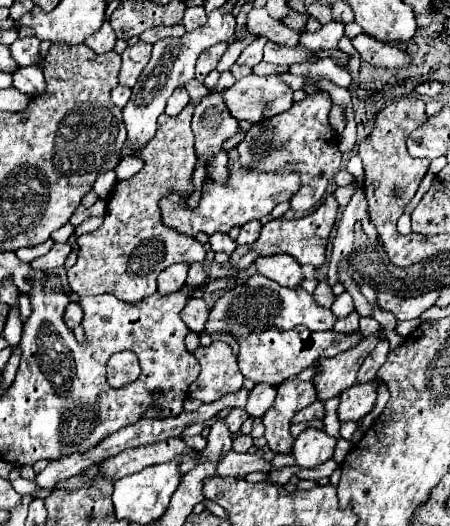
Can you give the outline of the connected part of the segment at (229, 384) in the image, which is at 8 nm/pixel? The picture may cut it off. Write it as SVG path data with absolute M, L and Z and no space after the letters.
M214 339L208 347L200 345L194 355L202 365L202 371L198 379L188 387L188 397L200 399L202 403L212 403L222 395L238 391L242 387L244 377L228 343Z

